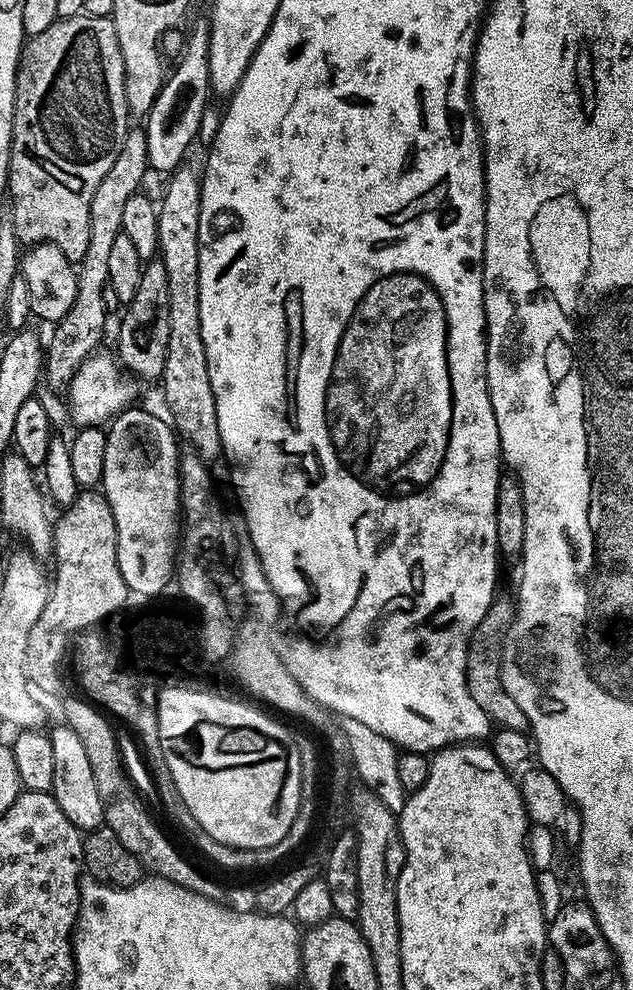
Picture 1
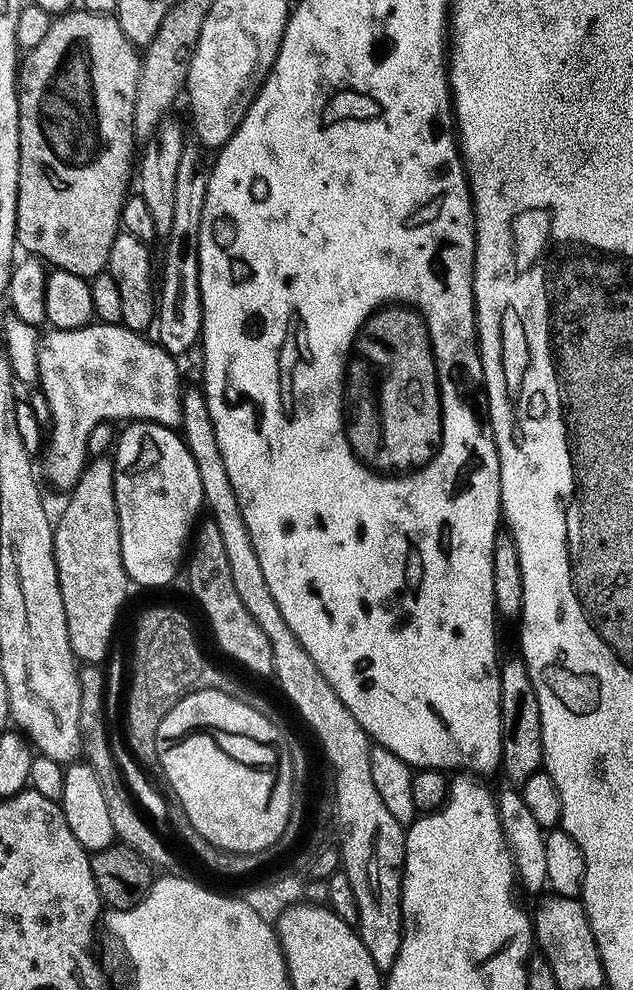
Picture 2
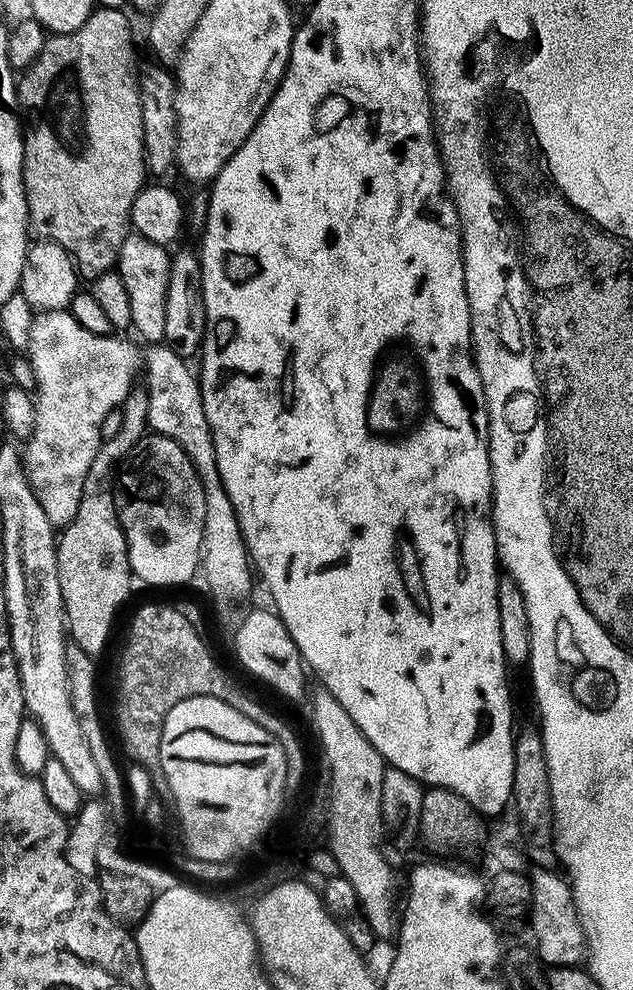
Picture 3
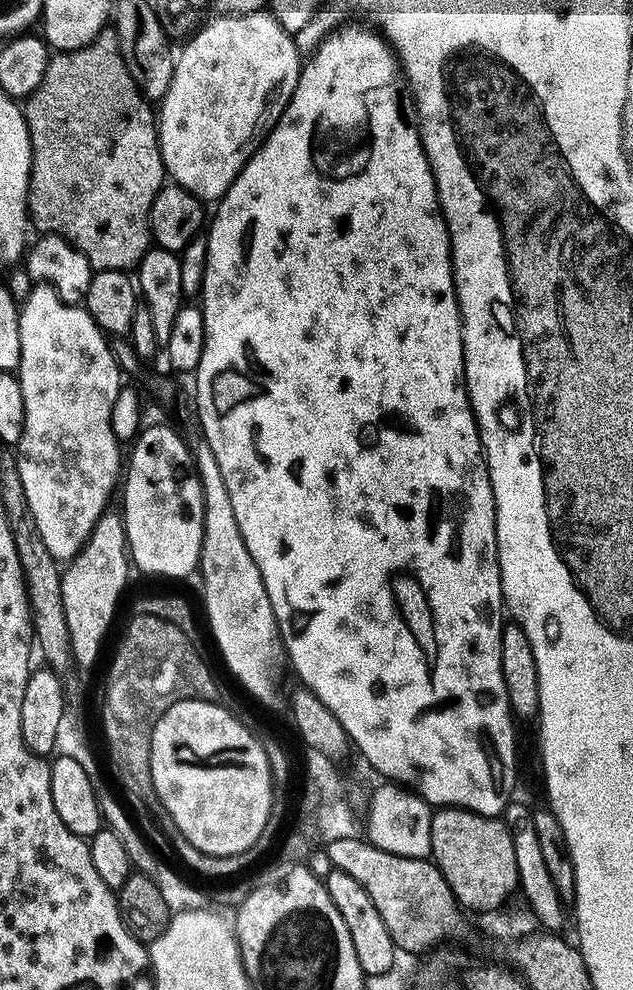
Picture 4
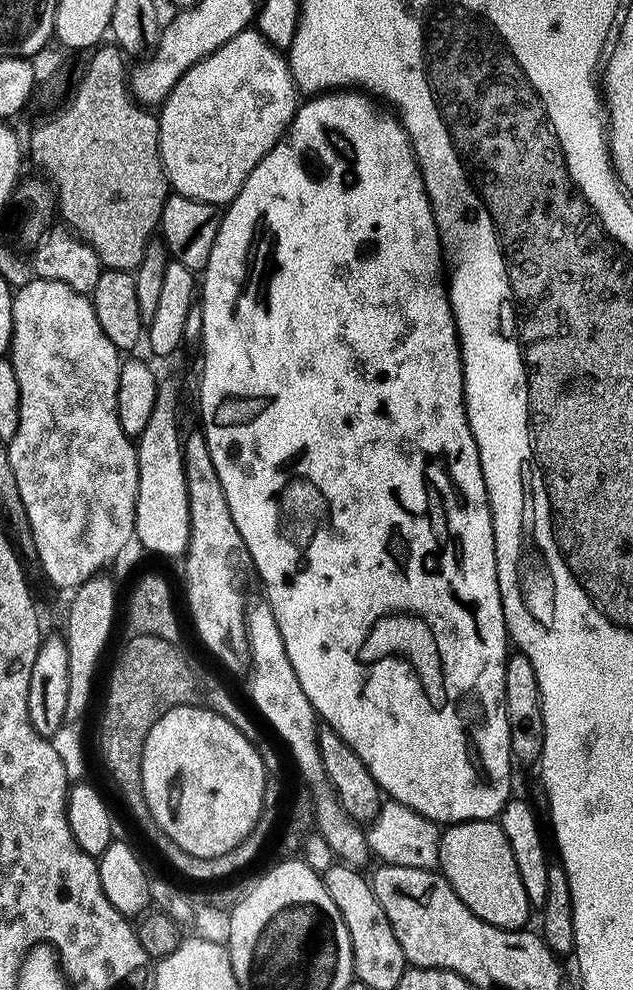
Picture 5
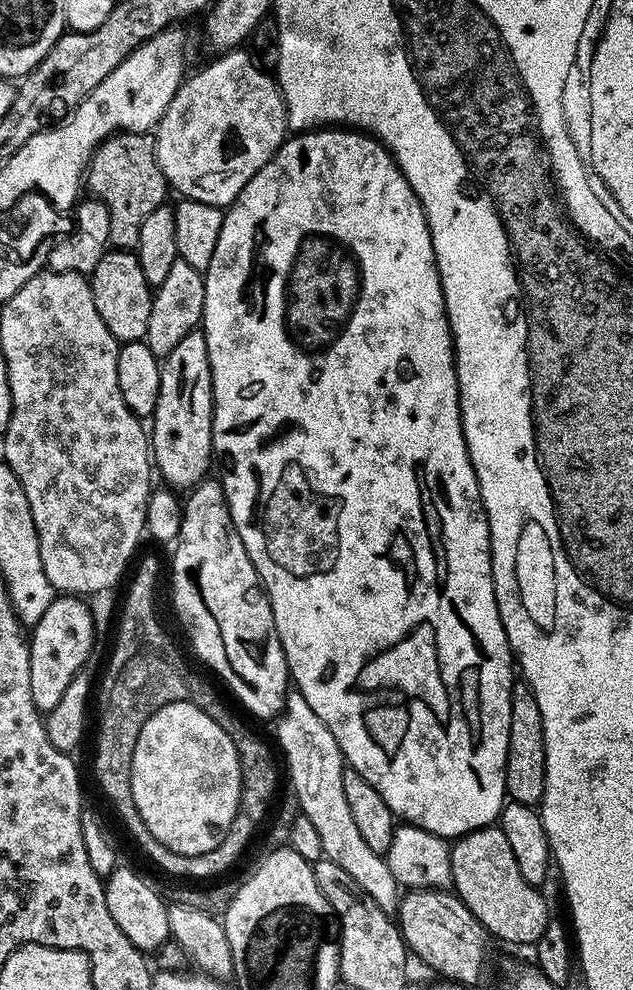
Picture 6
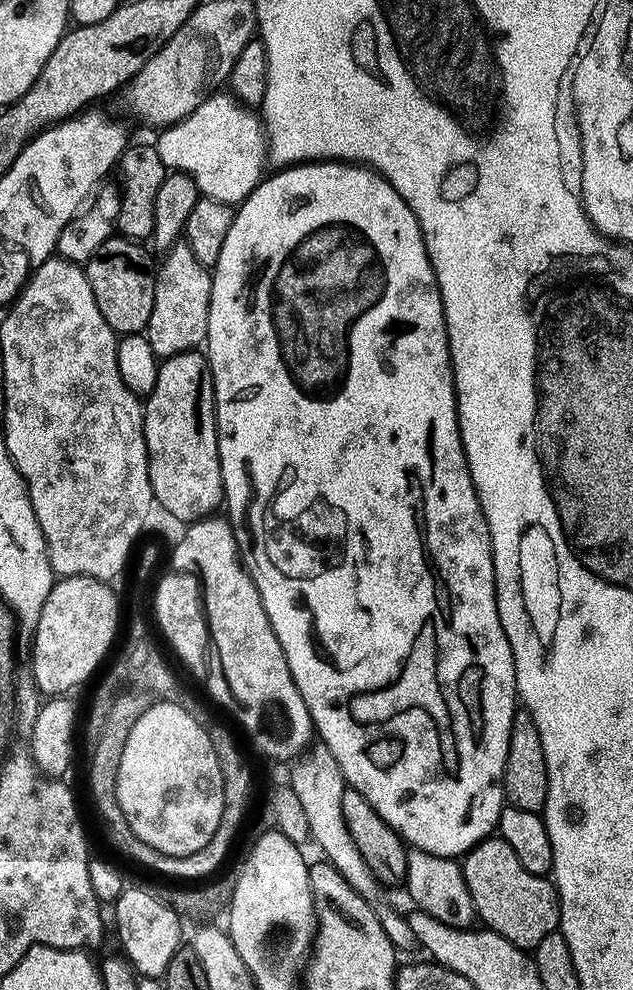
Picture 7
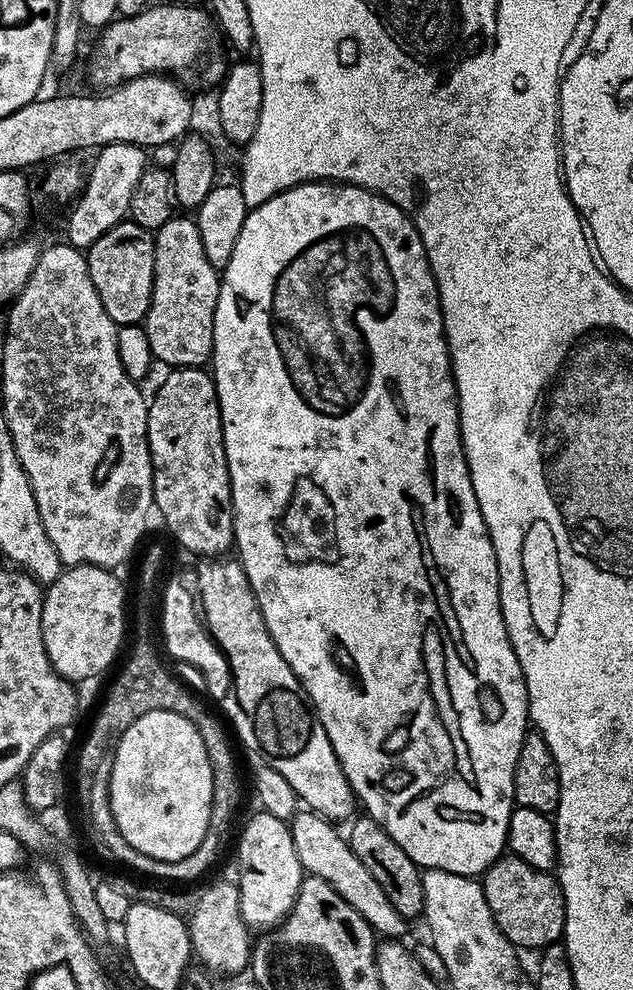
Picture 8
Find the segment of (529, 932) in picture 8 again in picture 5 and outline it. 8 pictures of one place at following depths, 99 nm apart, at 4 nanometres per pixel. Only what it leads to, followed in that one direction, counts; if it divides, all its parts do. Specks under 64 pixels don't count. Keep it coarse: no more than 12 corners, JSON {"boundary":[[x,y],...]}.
{"boundary":[[495,819],[447,825],[438,871],[483,922],[529,923]]}

